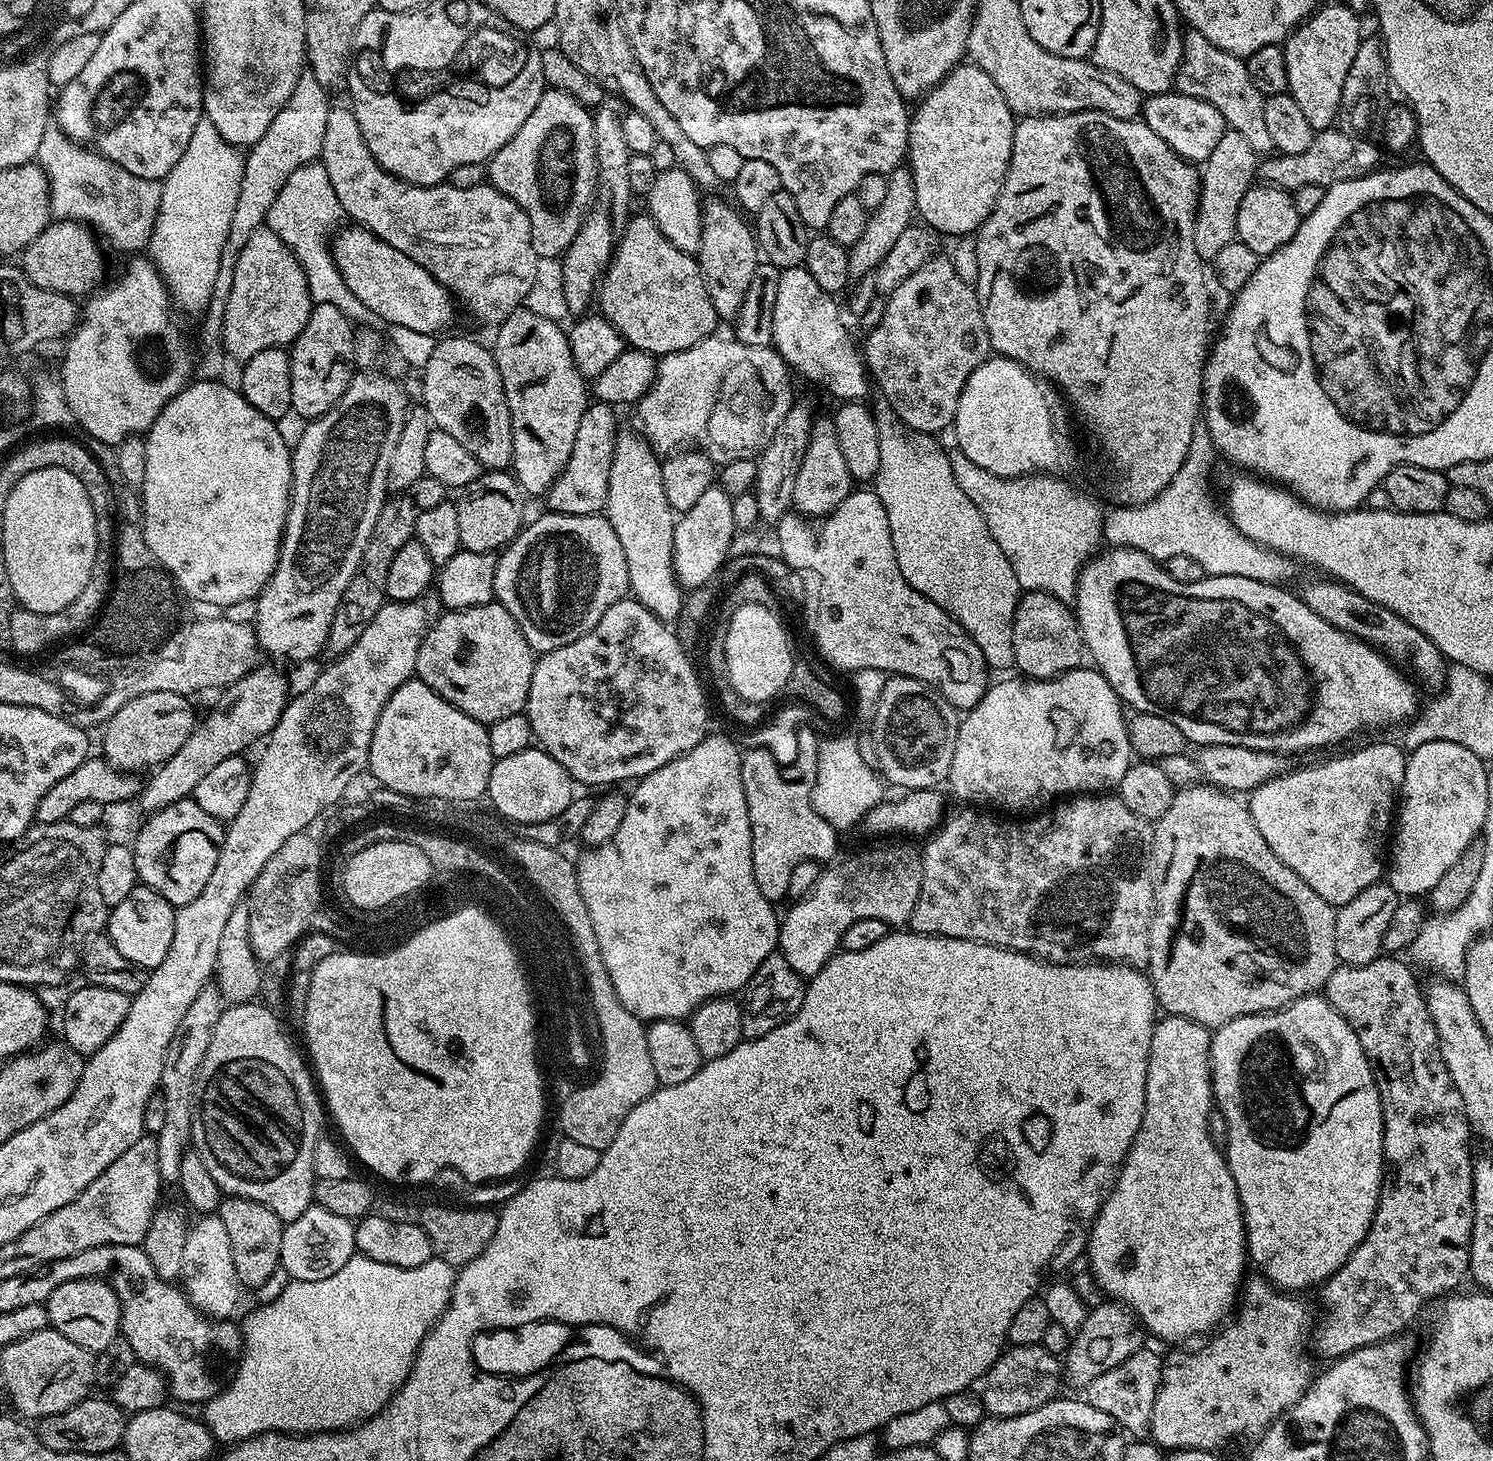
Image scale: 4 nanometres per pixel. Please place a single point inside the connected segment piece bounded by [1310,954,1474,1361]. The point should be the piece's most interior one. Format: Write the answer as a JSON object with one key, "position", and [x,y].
{"position":[1417,1247]}

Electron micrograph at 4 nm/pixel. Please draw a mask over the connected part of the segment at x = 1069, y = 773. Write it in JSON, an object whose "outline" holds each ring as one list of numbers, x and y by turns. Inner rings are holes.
{"outline":[[1092,666,1072,668,1061,676,1054,677,1053,680,1019,679,1004,680,1001,684,993,683,988,691,984,693,983,698,972,708,967,709,966,715,961,719,958,738,954,746,954,762,950,762,950,770,946,781,947,787,952,787,953,794,958,799,964,800,960,802,968,806,979,806,984,810,999,810,1004,814,1028,814,1033,810,1040,810,1051,805,1053,803,1051,800,1055,796,1068,798,1073,794,1104,794,1115,789,1122,782,1122,774,1126,774,1129,764,1133,763,1134,753,1128,737,1128,720,1126,715,1124,716,1125,709,1122,707,1120,697,1110,686,1110,682,1106,682,1103,674]]}

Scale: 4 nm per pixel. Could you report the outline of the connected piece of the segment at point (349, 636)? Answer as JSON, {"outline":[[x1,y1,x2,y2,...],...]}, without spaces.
{"outline":[[396,494,385,499,382,510,378,514,378,522,374,522,370,542,366,542,362,562,358,566,354,578,350,578,350,586,346,586,338,610,330,622,330,630,324,643,324,652,327,655,330,654,329,657,335,658,346,654,346,650,350,650,350,646,354,646,354,642,358,642,358,638,365,632,366,626,370,626,374,614,378,614,378,610,388,600,386,574,390,570,390,565,394,563,398,550,402,550,402,546,406,546,406,542,415,537,417,511,411,495]]}

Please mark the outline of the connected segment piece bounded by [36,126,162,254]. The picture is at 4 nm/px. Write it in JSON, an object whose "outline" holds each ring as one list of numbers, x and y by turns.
{"outline":[[49,126,46,134,42,134,42,146,38,146,36,160,48,179,48,205,56,220,76,220,79,224,87,224,101,237,104,235,120,252,136,254,147,249,154,218,162,202,161,181,138,178,138,174,130,174,130,170,106,162,103,156,70,139,58,126]]}

